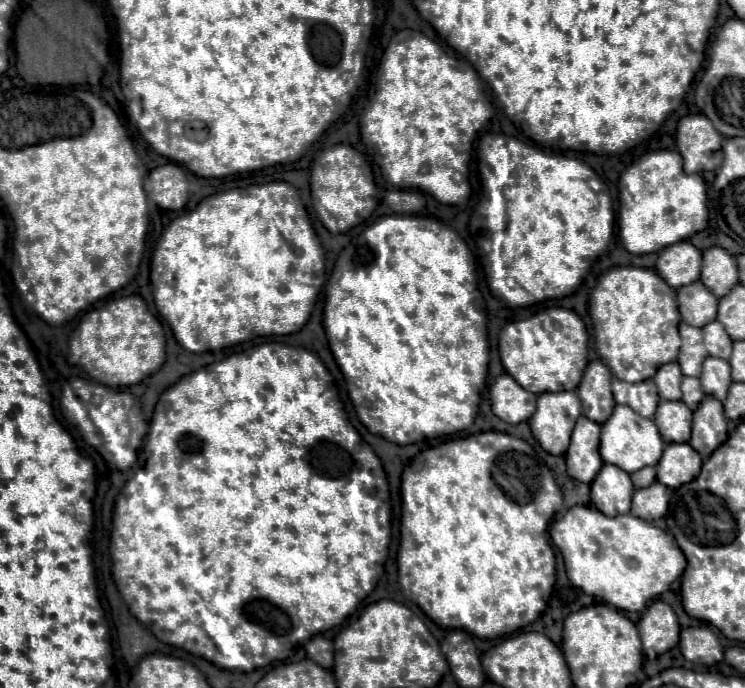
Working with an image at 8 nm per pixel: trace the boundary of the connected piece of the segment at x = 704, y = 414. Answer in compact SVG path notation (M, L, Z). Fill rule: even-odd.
M706 396L694 412L690 446L706 460L728 438L728 424L724 418L722 402Z

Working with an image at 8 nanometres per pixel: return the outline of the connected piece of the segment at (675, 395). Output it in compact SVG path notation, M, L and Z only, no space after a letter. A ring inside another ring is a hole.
M670 362L670 364L660 366L654 376L660 398L662 400L680 400L682 398L682 390L680 390L682 378L684 378L684 374L682 374L678 362Z

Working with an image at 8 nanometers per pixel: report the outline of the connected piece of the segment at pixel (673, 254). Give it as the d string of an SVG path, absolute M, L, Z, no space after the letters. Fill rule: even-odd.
M684 240L660 252L656 262L656 272L672 288L680 288L700 278L700 266L702 266L702 252L694 248L688 240Z

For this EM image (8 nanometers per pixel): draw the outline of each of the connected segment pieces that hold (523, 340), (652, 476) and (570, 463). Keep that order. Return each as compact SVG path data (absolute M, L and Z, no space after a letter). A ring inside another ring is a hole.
M550 308L550 310L544 310L544 312L528 318L528 320L510 322L508 326L504 326L500 332L498 350L500 350L500 358L502 358L506 372L512 374L512 378L516 378L516 382L520 382L520 386L524 386L524 390L542 394L542 392L576 390L576 386L580 384L582 372L588 364L586 342L588 342L588 333L584 322L580 320L580 316L576 312L566 310L566 308Z
M652 466L642 468L642 470L638 470L638 472L634 472L634 474L632 474L634 488L644 488L644 486L650 486L654 480L656 480L656 470L654 470Z
M580 416L572 432L570 448L566 452L568 474L574 480L590 484L592 478L596 478L602 466L598 444L600 444L600 424Z

